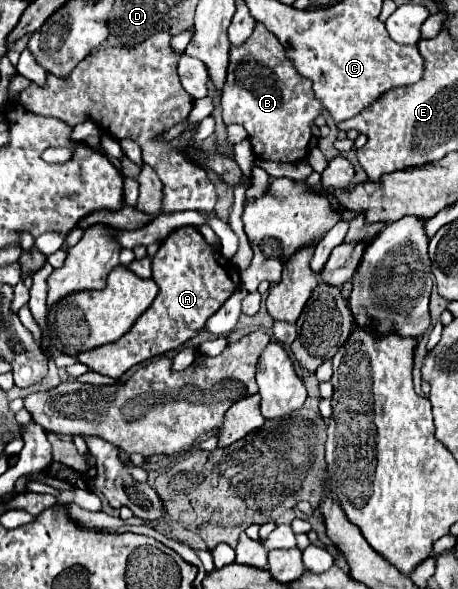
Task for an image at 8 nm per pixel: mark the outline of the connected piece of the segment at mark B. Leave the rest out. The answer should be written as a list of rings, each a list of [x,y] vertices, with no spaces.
[[[259,22],[255,24],[255,30],[245,44],[241,44],[239,48],[231,48],[227,82],[221,92],[221,106],[223,106],[225,124],[241,124],[247,130],[255,156],[259,160],[275,160],[275,162],[299,162],[307,158],[309,142],[313,138],[311,124],[323,112],[321,102],[317,102],[313,94],[313,82],[297,74],[293,60],[287,58],[281,42],[277,42],[277,36]]]

